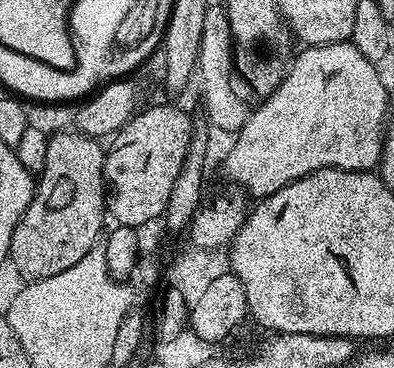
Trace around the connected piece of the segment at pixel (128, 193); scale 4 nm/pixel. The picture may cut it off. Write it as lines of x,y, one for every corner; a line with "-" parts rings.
155,104
152,108
144,107
136,111
131,121
116,132
103,157
103,181
107,183
107,211
116,225
142,229
142,224
150,220
157,221
164,215
169,202
170,190
177,181
182,163
189,150
193,120
190,120
179,108
171,104

